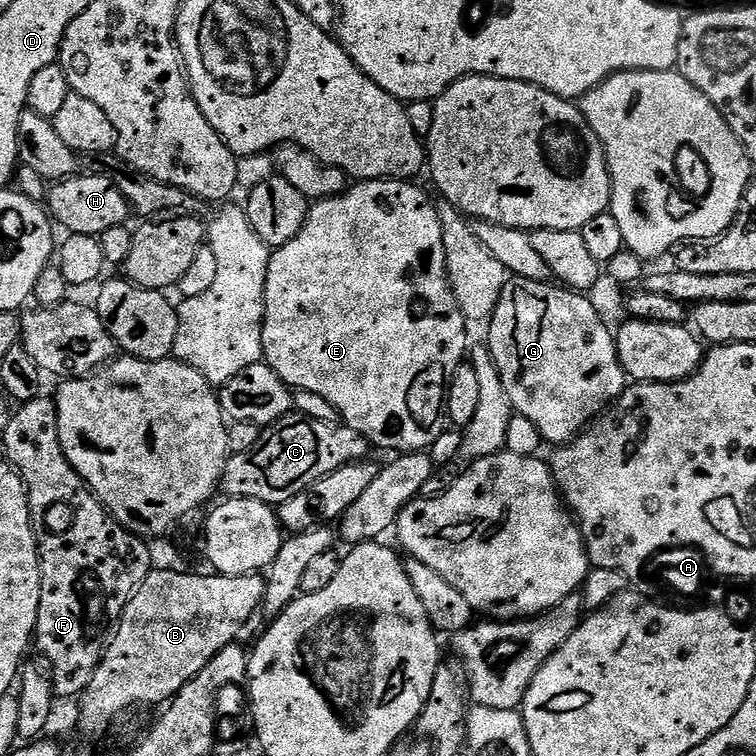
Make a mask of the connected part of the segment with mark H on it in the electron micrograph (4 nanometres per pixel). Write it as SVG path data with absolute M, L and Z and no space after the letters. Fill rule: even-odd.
M77 174L67 180L55 181L49 188L52 189L48 192L47 211L59 227L61 224L65 228L65 233L98 238L114 226L129 223L128 202L109 175Z

